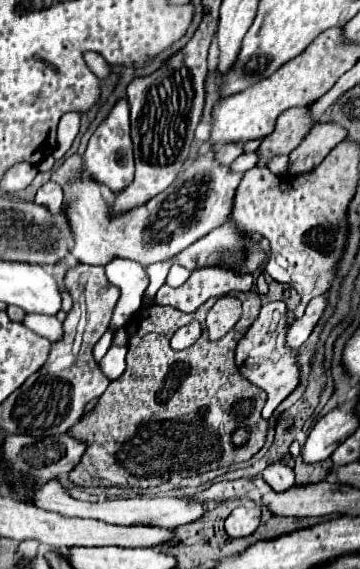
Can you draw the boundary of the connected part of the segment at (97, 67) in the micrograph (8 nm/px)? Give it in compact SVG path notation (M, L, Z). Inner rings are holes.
M85 52L85 54L83 54L83 58L85 58L87 66L91 68L91 72L93 72L95 76L105 78L105 76L109 74L109 66L107 66L105 58L103 58L103 56L99 56L97 52Z

